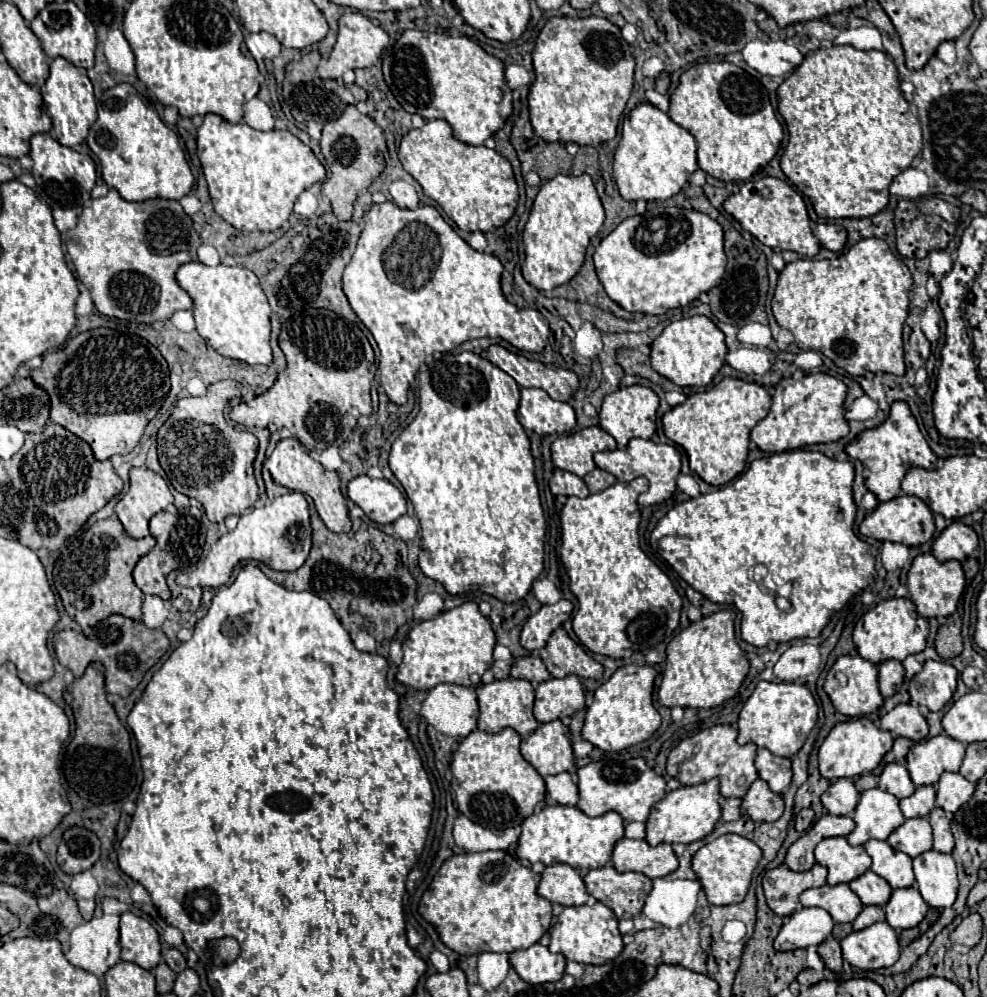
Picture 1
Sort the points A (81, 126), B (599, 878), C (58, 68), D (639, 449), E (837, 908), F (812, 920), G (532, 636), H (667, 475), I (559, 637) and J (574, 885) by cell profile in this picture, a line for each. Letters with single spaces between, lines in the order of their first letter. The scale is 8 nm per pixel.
A C
B
D H
E
F
G
I
J

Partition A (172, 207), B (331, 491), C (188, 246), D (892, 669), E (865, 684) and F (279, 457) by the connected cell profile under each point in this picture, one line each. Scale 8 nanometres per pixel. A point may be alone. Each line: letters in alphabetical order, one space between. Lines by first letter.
A C
B F
D
E

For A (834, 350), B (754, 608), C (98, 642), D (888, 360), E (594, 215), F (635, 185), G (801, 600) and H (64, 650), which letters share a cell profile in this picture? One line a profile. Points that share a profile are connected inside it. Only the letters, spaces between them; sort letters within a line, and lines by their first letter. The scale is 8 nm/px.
A D
B G
C H
E
F

